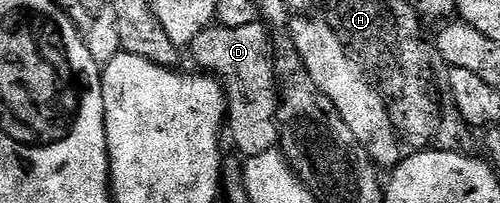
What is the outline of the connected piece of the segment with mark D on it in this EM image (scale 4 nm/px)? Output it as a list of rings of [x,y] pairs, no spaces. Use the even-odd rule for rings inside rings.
[[[263,22],[254,25],[241,25],[238,29],[226,29],[219,25],[207,27],[190,45],[192,59],[201,72],[217,79],[224,86],[224,96],[228,102],[226,116],[227,134],[232,134],[232,143],[244,154],[244,157],[261,155],[273,150],[280,142],[280,124],[276,121],[278,110],[278,67],[268,56],[268,31]]]

